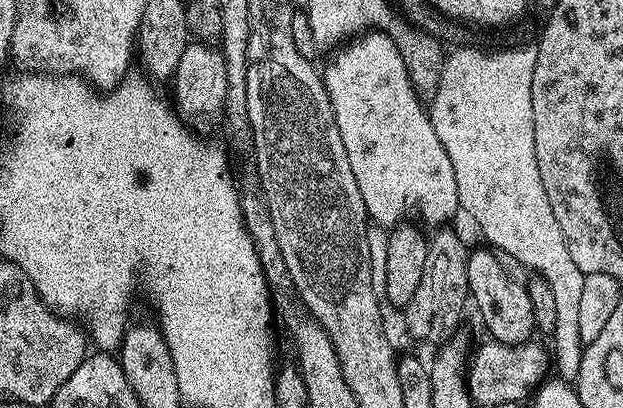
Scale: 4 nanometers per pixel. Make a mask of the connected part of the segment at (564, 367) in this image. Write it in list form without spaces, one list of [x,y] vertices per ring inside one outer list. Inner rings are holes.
[[[529,44],[529,46],[523,47],[522,50],[480,50],[477,46],[469,45],[458,45],[456,48],[450,49],[453,51],[448,51],[445,54],[445,62],[439,72],[439,84],[432,92],[431,101],[433,103],[428,103],[427,113],[431,124],[435,128],[435,136],[439,136],[439,144],[443,144],[447,156],[451,158],[451,168],[455,170],[458,207],[462,211],[466,210],[473,217],[474,224],[481,229],[481,234],[490,242],[486,242],[490,247],[515,256],[534,275],[545,278],[547,284],[551,287],[551,293],[555,296],[555,312],[557,313],[555,328],[551,335],[551,341],[557,345],[557,354],[555,350],[555,374],[557,370],[556,377],[558,379],[573,384],[576,383],[577,377],[579,376],[581,356],[583,353],[583,347],[579,340],[579,303],[581,294],[583,293],[583,280],[586,274],[575,265],[575,260],[571,260],[571,252],[567,252],[565,237],[559,228],[559,220],[555,220],[555,212],[551,212],[551,200],[547,200],[547,192],[543,192],[543,179],[539,177],[539,164],[535,160],[535,120],[531,116],[531,80],[535,76],[537,47],[536,45]]]

